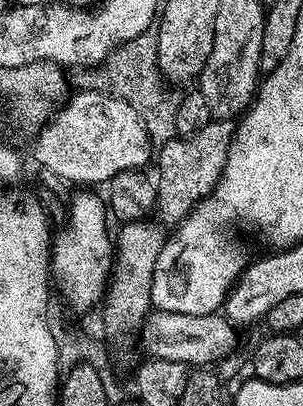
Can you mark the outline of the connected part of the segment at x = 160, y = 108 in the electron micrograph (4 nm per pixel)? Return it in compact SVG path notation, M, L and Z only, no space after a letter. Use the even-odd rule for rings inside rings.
M151 25L129 42L119 47L94 69L91 80L98 91L109 95L119 96L127 104L140 109L140 116L148 125L148 135L152 141L161 136L165 141L178 135L177 119L181 115L181 102L177 98L165 98L163 94L162 73L157 62L158 25Z

